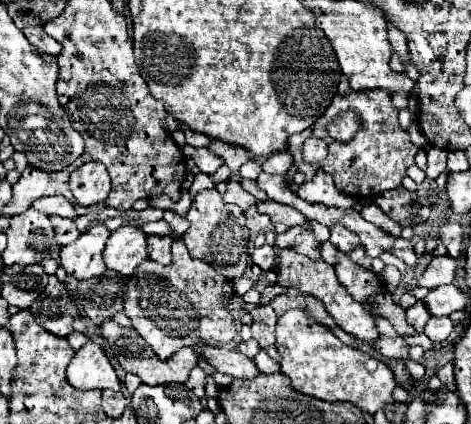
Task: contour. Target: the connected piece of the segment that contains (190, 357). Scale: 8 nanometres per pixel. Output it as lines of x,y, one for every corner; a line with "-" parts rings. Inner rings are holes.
106,322
100,326
100,334
108,340
108,346
110,350
116,354
118,362
122,364
122,368
126,372
134,372
140,376
140,380
144,384
150,384
150,386
156,386
156,384
170,384
170,382
186,382
188,380
188,374
194,366
198,366
198,360
200,356
196,354
194,348
186,348
186,350
178,350
172,358
168,358
166,362
162,362
154,350
138,336
138,332
134,330
128,330
128,328
120,328
116,322

